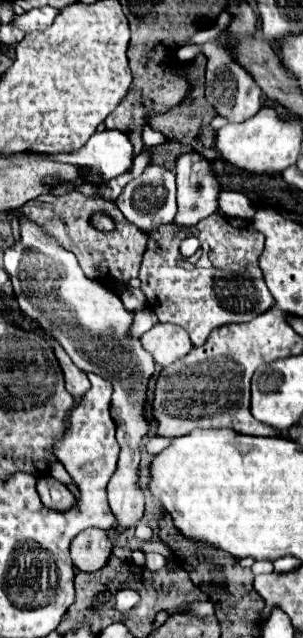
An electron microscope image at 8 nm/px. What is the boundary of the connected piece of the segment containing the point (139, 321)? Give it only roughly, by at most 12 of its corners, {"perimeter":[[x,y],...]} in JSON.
{"perimeter":[[152,309],[134,311],[132,337],[158,323]]}

